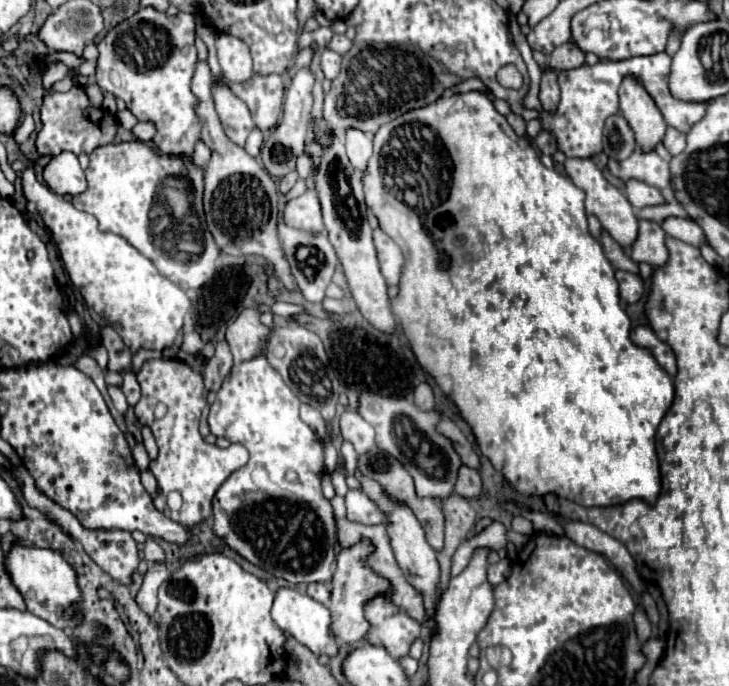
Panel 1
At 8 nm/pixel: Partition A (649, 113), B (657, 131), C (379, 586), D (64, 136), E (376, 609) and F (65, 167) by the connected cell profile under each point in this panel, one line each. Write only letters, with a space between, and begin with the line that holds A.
A B
C
D
E
F

